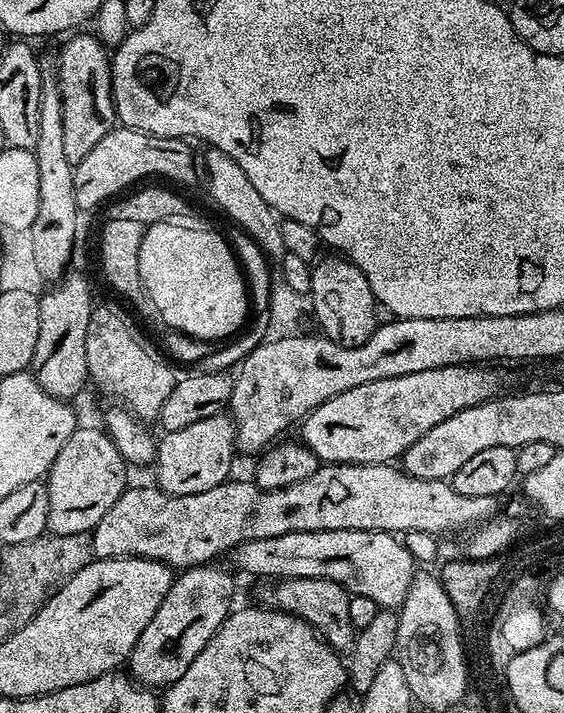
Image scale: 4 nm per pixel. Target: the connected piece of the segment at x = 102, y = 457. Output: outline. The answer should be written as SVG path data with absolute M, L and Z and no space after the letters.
M77 427L76 432L66 438L66 446L58 450L58 458L54 458L52 468L48 471L46 483L50 510L46 528L53 536L91 533L102 514L106 514L106 510L110 510L110 506L118 502L129 483L129 465L108 433L96 428Z

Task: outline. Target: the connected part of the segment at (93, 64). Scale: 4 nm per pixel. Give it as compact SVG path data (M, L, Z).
M80 34L69 35L65 39L69 40L61 46L60 53L55 53L54 56L56 81L62 94L62 138L66 145L66 158L73 166L82 162L82 158L86 158L86 154L90 154L90 150L94 150L94 146L98 146L98 142L102 142L102 138L106 138L106 134L111 132L117 123L116 103L112 97L112 62L109 49L105 48L95 35L76 35Z

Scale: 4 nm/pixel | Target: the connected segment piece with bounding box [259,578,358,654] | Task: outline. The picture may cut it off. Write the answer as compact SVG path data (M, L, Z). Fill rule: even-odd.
M280 578L275 583L261 584L264 584L260 588L261 605L279 608L281 612L302 618L335 652L351 653L356 644L358 624L352 621L353 597L341 584L326 578Z

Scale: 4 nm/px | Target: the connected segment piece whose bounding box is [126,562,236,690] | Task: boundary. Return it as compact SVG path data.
M209 562L185 568L173 579L166 598L162 598L162 606L158 606L154 618L150 618L146 630L142 630L134 650L128 655L126 668L137 684L163 690L178 682L178 678L186 674L190 662L202 654L206 642L214 638L228 613L233 611L232 595L236 592L236 584L231 574L218 565Z

